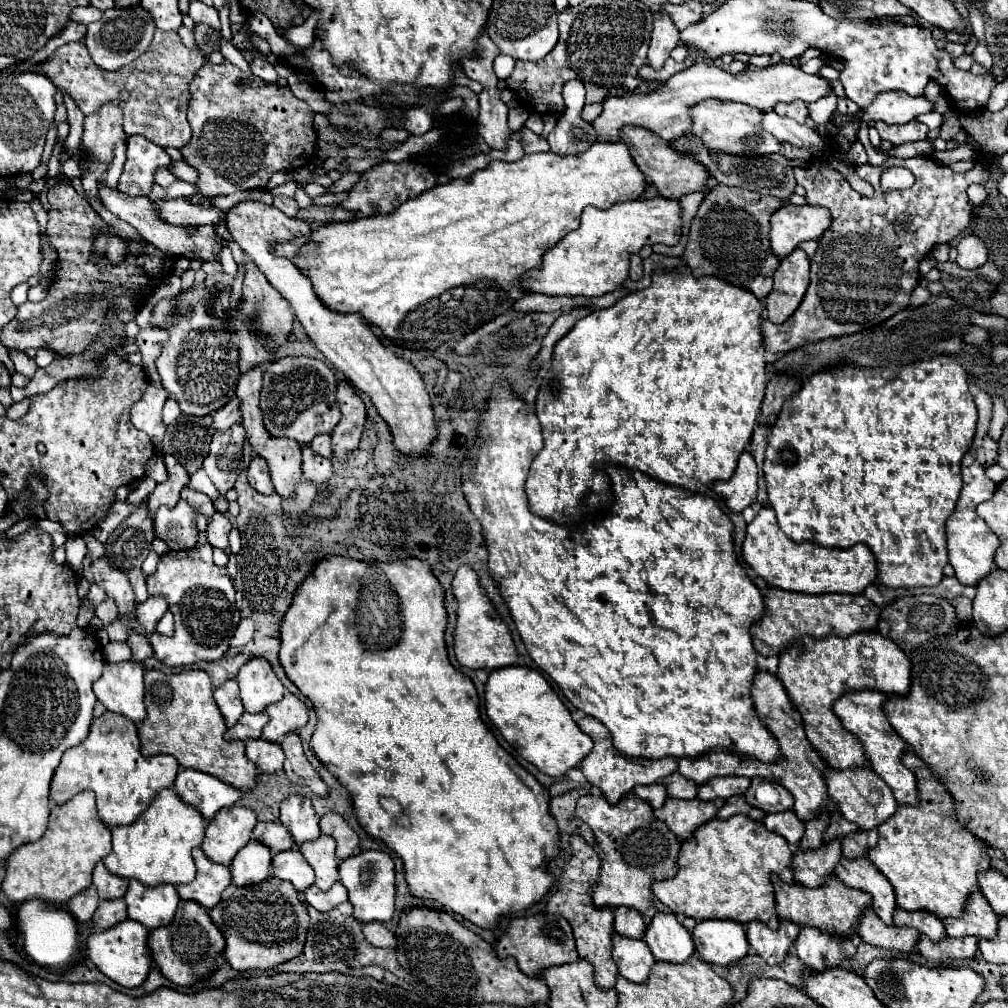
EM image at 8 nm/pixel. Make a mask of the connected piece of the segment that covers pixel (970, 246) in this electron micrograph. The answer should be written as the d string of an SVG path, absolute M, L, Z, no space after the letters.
M965 235L956 248L956 263L961 269L979 269L987 261L987 247L975 235Z

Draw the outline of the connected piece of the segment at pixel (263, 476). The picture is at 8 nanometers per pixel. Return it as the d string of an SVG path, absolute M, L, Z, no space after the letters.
M259 455L253 457L253 461L247 469L247 479L249 479L251 487L255 487L259 493L263 493L263 495L275 493L275 489L271 487L269 471L267 471L267 461L263 461Z

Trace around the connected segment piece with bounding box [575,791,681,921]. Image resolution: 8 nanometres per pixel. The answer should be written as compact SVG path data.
M633 791L627 793L617 805L607 803L605 797L593 797L593 795L585 795L577 801L577 817L583 819L595 833L597 837L597 845L601 849L601 875L599 875L599 883L593 891L593 903L599 909L615 909L615 907L631 907L635 911L639 911L647 921L653 919L657 915L657 907L653 903L653 891L651 885L653 881L663 881L663 879L671 879L677 873L677 859L679 859L679 851L681 851L681 841L675 837L675 833L669 831L669 827L663 821L657 821L653 815L653 809L643 803L643 799L639 799Z

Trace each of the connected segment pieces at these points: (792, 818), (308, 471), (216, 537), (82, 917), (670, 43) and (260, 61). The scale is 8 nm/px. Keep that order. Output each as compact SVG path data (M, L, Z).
M783 811L783 813L773 813L767 815L763 825L771 831L777 833L781 837L787 839L789 845L797 845L805 833L805 823L797 819L797 815L793 811Z
M307 445L303 447L303 479L315 483L315 485L325 485L333 479L335 469L333 463L325 457L315 455Z
M215 513L211 523L207 525L207 539L213 547L219 547L223 549L227 555L231 555L231 549L229 549L229 531L231 531L231 521L221 515L221 513Z
M93 885L87 887L87 889L81 891L79 895L75 895L75 897L71 899L71 903L67 903L67 905L69 905L69 911L75 915L77 921L87 923L87 921L93 917L97 905L99 905L99 897L97 897L95 887L93 887Z
M655 11L653 15L653 33L651 33L651 45L649 45L649 67L663 69L663 63L669 59L669 53L679 43L679 29L671 23L671 19L665 13Z
M253 53L253 55L255 55L255 61L251 63L251 71L253 71L257 77L261 77L265 83L277 83L277 73L275 73L273 65L271 65L267 59L259 57L257 53Z

